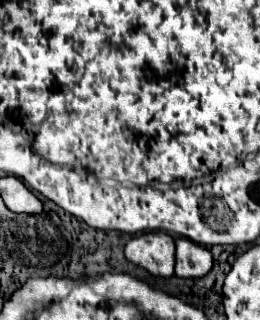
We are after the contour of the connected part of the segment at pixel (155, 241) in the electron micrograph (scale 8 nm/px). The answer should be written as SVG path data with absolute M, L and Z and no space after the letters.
M146 232L132 238L124 248L124 256L152 276L174 276L174 238L166 232Z

